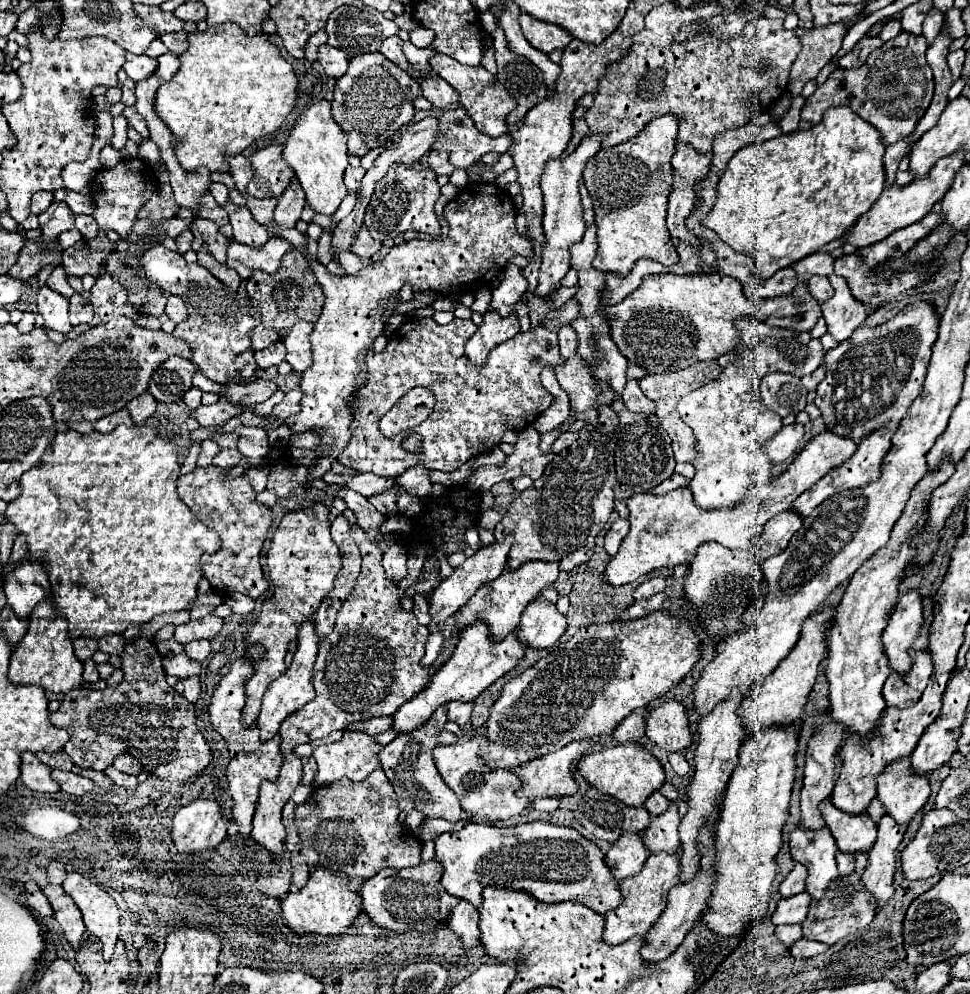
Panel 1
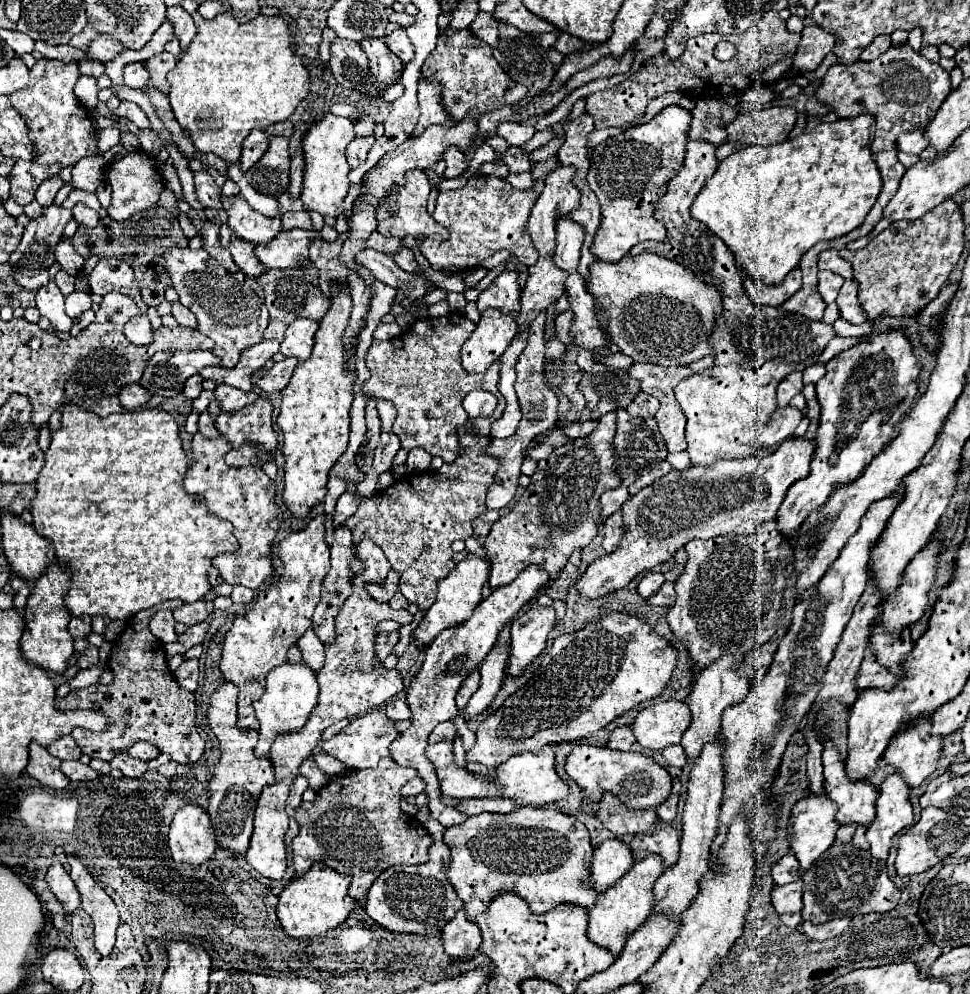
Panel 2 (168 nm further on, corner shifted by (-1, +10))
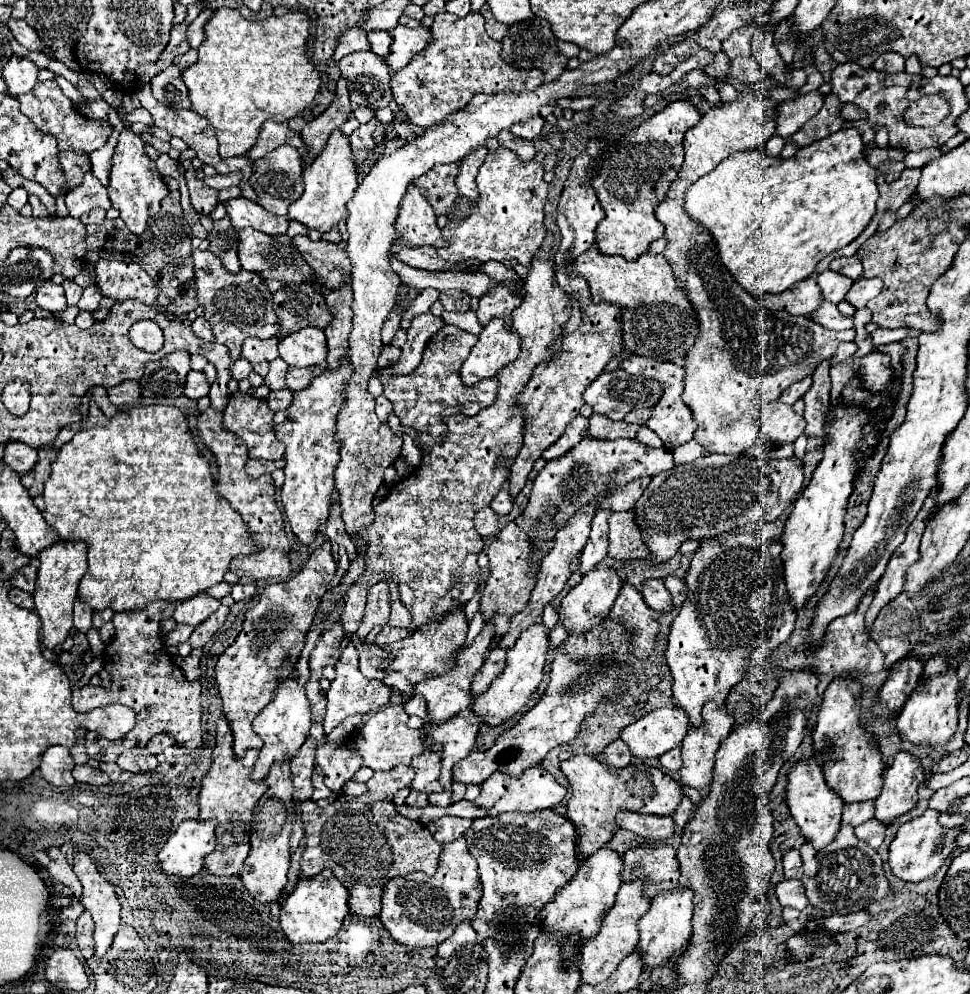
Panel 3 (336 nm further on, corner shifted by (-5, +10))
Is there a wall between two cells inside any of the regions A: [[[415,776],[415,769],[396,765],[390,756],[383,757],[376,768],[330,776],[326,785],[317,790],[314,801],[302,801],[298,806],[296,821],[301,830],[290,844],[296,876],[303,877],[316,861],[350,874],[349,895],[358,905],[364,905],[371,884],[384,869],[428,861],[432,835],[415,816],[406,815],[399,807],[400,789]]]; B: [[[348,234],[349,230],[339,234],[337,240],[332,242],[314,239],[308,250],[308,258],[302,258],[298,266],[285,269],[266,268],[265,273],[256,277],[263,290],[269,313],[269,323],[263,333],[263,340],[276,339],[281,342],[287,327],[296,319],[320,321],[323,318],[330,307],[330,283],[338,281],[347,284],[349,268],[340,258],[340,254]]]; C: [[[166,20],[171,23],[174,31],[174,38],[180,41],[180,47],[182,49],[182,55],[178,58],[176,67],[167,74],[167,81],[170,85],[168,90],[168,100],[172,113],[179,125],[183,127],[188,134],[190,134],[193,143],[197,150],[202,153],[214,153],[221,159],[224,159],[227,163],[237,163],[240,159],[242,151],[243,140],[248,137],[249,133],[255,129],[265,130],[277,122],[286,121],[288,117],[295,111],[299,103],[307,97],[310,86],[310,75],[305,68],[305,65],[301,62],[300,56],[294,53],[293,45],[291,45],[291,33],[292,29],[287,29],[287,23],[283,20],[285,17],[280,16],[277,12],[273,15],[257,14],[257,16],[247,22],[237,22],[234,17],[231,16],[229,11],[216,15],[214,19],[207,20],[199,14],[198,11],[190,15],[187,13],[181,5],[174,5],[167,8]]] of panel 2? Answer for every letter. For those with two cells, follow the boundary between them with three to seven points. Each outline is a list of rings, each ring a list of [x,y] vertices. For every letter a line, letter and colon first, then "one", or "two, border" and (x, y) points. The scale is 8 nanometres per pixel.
A: one
B: two, border (309, 258), (317, 269), (320, 290), (329, 298)
C: two, border (192, 15), (195, 34), (184, 50)

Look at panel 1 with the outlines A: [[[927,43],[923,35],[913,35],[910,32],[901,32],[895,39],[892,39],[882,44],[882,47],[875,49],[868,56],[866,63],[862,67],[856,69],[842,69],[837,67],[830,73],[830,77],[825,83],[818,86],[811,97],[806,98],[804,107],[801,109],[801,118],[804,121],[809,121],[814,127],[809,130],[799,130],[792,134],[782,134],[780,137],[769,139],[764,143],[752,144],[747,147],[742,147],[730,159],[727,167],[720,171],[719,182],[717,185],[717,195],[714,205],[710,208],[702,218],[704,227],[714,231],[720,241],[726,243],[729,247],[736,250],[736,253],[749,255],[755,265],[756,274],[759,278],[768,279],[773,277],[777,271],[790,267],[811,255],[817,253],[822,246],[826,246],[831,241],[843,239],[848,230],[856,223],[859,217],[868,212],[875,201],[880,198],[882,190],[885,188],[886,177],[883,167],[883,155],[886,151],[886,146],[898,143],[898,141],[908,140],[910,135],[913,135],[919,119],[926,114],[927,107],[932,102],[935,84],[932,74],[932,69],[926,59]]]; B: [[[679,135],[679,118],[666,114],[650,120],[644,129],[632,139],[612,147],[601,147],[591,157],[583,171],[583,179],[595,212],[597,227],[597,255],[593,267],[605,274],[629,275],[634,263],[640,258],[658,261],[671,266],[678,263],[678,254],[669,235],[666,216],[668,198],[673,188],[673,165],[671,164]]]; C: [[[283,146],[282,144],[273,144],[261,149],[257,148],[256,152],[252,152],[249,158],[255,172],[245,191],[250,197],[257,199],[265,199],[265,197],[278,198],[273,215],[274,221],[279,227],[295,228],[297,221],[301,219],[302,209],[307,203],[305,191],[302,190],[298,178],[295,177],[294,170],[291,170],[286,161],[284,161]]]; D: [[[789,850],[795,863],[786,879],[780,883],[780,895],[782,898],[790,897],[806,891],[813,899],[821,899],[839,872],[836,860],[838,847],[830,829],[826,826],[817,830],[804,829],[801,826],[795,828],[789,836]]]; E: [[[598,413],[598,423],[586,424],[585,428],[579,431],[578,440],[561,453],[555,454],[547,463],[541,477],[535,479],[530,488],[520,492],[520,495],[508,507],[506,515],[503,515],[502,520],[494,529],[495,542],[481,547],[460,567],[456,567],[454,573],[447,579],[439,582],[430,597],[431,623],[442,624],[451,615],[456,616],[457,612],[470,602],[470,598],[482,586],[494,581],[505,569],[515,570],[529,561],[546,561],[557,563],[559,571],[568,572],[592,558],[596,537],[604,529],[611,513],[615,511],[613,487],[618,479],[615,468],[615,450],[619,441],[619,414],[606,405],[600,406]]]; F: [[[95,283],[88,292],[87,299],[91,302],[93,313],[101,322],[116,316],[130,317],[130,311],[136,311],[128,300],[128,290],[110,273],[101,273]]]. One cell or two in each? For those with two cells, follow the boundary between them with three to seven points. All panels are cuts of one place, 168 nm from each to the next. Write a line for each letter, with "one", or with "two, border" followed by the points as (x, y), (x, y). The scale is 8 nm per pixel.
A: two, border (814, 126), (830, 107), (848, 106), (879, 132), (880, 141), (885, 146)
B: one
C: two, border (294, 175), (287, 187), (278, 198)
D: two, border (795, 862), (800, 862), (806, 868), (805, 890)
E: two, border (495, 542), (500, 541), (508, 534), (512, 536), (511, 546), (507, 552), (507, 568)
F: one

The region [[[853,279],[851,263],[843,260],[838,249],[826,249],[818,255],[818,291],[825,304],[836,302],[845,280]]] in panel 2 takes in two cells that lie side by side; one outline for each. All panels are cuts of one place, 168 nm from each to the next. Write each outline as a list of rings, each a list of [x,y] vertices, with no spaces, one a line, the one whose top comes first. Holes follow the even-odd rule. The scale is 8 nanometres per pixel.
[[[826,249],[819,253],[818,270],[831,271],[845,280],[853,279],[852,265],[839,256],[838,249]]]
[[[818,270],[818,291],[825,304],[836,302],[845,279],[827,270]]]

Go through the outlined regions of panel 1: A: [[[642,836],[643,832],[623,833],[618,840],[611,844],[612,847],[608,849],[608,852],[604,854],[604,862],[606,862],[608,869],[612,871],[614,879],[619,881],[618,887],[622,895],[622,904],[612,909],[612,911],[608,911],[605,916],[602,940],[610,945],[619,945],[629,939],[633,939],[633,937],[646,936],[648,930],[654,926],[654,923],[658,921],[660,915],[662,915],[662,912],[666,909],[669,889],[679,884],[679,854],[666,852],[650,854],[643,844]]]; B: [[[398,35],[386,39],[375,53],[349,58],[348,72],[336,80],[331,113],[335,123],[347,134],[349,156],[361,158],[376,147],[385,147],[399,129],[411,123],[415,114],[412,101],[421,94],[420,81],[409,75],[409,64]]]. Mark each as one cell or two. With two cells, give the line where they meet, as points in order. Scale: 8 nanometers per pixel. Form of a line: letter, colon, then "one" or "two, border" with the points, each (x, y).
A: two, border (650, 854), (635, 873), (623, 878), (619, 882)
B: two, border (378, 52), (381, 52), (389, 60), (406, 70)

